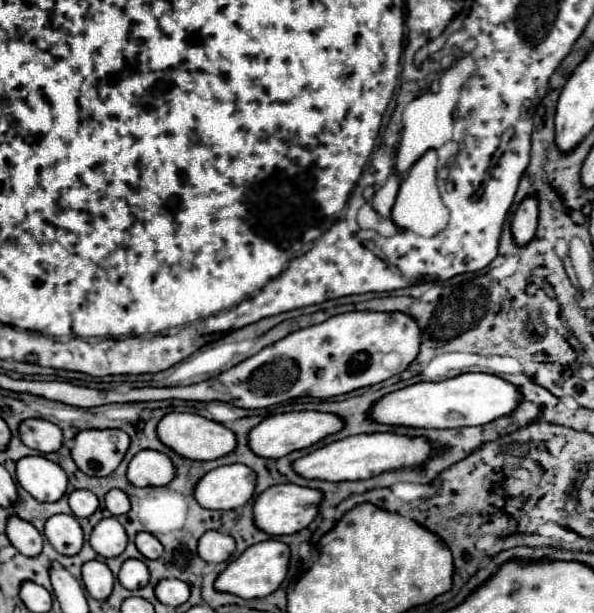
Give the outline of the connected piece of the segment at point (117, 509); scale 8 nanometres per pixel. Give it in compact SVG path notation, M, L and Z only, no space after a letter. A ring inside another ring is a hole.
M110 489L106 493L106 509L116 517L116 515L122 515L122 513L128 513L130 511L130 501L126 497L124 491L120 489Z

